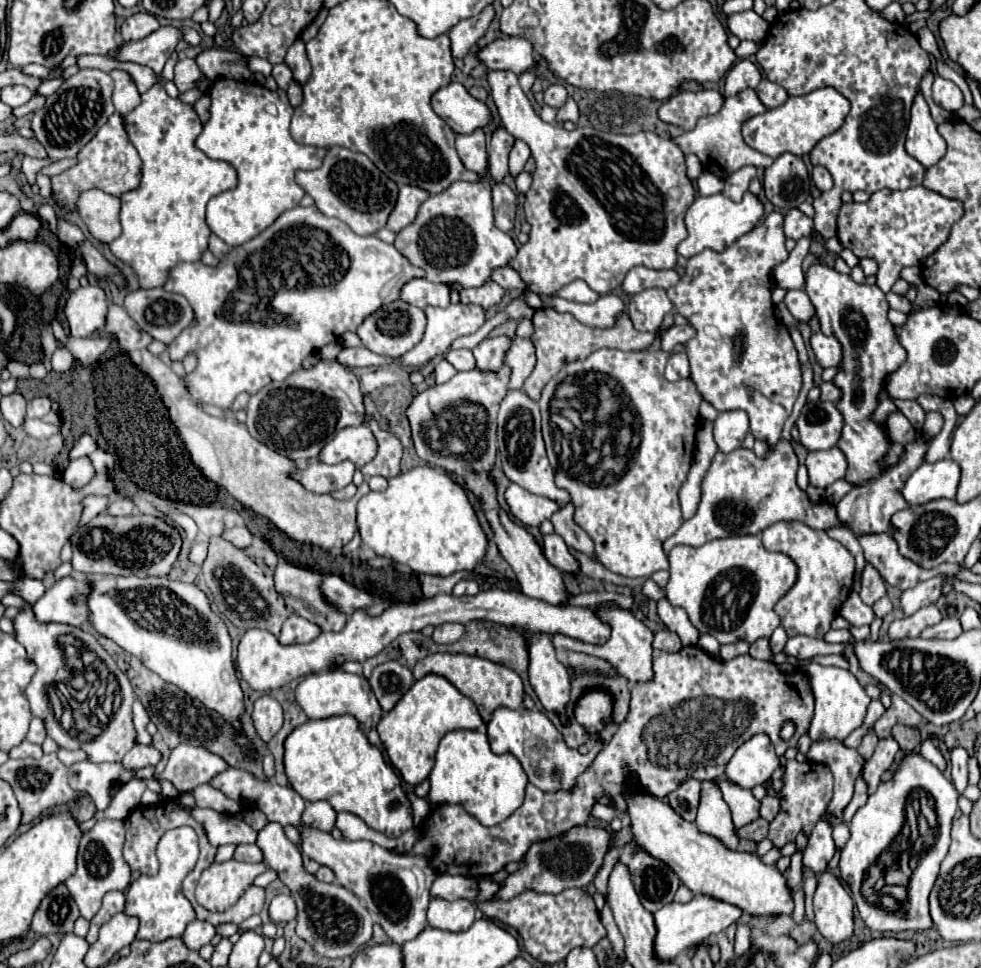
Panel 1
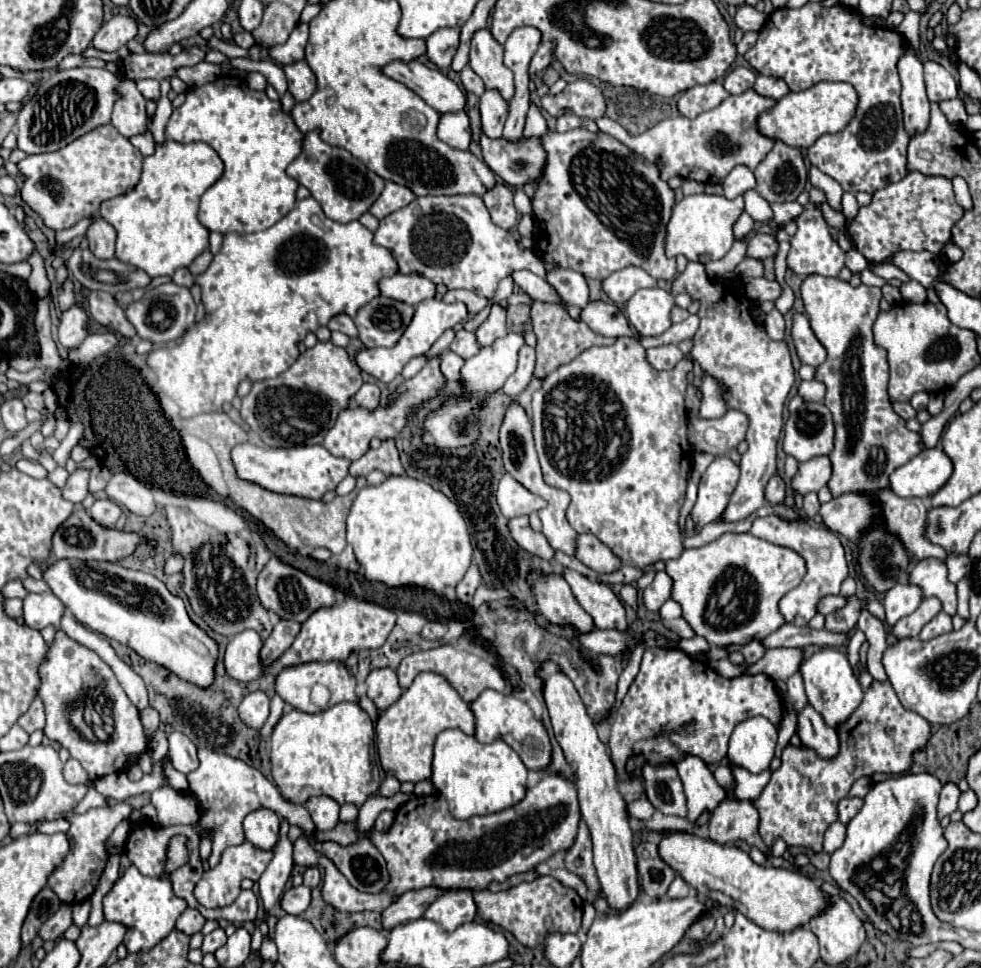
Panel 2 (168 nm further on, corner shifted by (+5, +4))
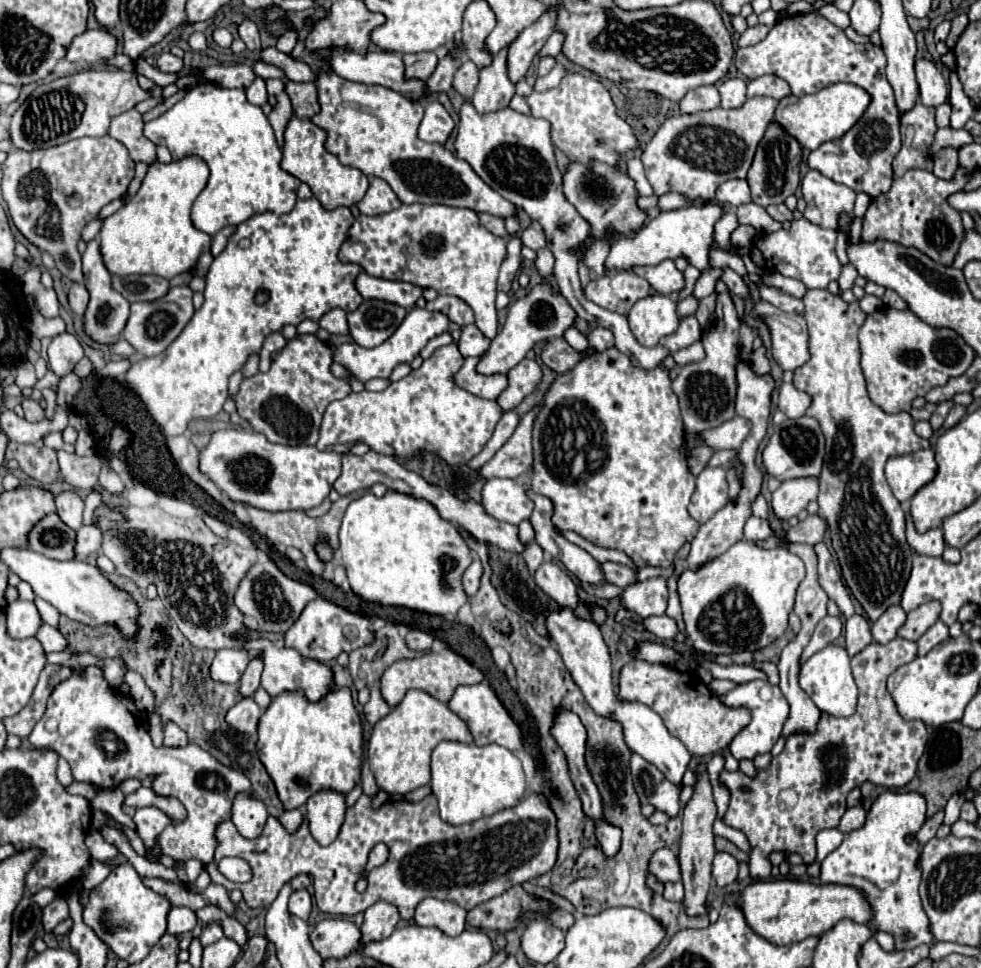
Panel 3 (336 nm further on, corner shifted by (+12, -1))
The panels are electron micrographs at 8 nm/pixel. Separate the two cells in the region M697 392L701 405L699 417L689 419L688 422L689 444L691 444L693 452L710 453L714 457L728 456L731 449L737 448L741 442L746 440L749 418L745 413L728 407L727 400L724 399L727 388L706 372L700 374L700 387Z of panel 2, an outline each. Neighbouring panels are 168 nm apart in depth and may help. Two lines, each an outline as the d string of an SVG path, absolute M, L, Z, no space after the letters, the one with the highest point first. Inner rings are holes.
M706 372L700 374L700 387L697 391L701 400L699 417L702 419L715 419L726 415L728 407L724 399L727 388L719 383L718 379Z
M732 408L723 417L689 419L689 444L693 452L710 453L714 457L728 456L731 449L746 440L748 427L747 415Z

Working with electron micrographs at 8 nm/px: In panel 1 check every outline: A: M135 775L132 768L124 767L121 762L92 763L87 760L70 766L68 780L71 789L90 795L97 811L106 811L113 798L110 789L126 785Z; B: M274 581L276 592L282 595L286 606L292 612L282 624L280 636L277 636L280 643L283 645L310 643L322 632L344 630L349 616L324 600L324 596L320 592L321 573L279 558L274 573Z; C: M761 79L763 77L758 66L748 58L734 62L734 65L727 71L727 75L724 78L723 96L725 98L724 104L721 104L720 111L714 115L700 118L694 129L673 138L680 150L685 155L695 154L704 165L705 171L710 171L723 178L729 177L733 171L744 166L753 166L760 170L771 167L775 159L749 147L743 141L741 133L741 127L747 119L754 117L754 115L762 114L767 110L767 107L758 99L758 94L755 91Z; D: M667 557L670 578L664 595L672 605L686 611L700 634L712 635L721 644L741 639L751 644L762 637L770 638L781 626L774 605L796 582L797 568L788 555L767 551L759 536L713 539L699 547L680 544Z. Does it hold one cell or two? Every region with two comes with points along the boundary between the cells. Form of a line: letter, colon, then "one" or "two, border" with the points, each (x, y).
A: one
B: two, border (292, 613), (312, 620), (322, 631)
C: two, border (755, 89), (750, 87), (743, 88), (737, 93), (725, 97)
D: one

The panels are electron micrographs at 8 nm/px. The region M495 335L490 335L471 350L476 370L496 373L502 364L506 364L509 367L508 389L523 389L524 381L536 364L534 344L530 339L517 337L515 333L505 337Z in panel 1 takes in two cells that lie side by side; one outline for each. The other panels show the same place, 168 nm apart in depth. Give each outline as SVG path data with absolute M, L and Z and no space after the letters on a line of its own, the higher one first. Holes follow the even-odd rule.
M510 335L510 348L506 351L504 364L509 367L508 389L523 389L524 381L532 373L535 364L535 348L530 339Z
M496 334L490 335L478 343L471 352L474 355L477 371L496 373L500 371L504 364L504 357L508 348L510 348L510 335L505 337L494 337Z

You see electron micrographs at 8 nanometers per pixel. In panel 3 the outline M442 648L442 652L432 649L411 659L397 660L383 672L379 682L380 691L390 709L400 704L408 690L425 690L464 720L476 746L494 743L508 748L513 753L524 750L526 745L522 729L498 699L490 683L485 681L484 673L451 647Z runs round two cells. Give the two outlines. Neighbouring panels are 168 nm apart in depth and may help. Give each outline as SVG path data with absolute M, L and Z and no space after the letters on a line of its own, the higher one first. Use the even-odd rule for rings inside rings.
M442 646L442 648L444 649L442 652L435 652L436 649L432 649L411 659L397 660L383 672L379 682L380 691L382 691L382 696L390 709L400 704L408 690L425 690L443 704L448 705L448 701L452 699L458 686L471 686L485 682L484 673L479 668L473 666L451 647Z
M488 681L471 686L458 686L456 693L453 693L452 699L448 701L447 706L468 725L470 733L472 733L473 743L476 746L486 746L494 743L508 748L513 753L526 748L522 729L513 720L501 700L498 699Z

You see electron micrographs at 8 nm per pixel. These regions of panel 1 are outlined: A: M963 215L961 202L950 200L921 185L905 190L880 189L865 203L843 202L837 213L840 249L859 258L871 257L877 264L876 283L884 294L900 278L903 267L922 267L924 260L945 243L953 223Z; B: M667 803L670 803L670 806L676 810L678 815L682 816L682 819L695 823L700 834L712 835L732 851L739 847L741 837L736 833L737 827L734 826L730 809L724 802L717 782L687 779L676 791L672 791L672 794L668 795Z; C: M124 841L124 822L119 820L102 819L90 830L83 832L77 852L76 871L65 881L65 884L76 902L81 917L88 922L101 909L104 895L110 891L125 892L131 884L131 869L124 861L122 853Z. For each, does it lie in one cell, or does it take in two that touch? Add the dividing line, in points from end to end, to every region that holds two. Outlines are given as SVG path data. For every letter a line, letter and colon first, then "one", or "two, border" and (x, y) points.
A: one
B: two, border (701, 782), (700, 799), (696, 810), (695, 822)
C: one

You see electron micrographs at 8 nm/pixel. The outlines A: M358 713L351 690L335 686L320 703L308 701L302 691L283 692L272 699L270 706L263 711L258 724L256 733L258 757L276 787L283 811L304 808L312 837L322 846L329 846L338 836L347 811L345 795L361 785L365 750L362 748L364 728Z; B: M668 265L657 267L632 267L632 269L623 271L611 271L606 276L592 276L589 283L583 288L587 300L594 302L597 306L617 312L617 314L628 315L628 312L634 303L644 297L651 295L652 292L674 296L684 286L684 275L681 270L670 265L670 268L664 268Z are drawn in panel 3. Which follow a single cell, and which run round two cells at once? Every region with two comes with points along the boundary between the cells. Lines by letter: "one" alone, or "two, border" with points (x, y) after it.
A: two, border (345, 794), (332, 789), (316, 791), (305, 802), (304, 807)
B: two, border (630, 269), (642, 276), (652, 291)

